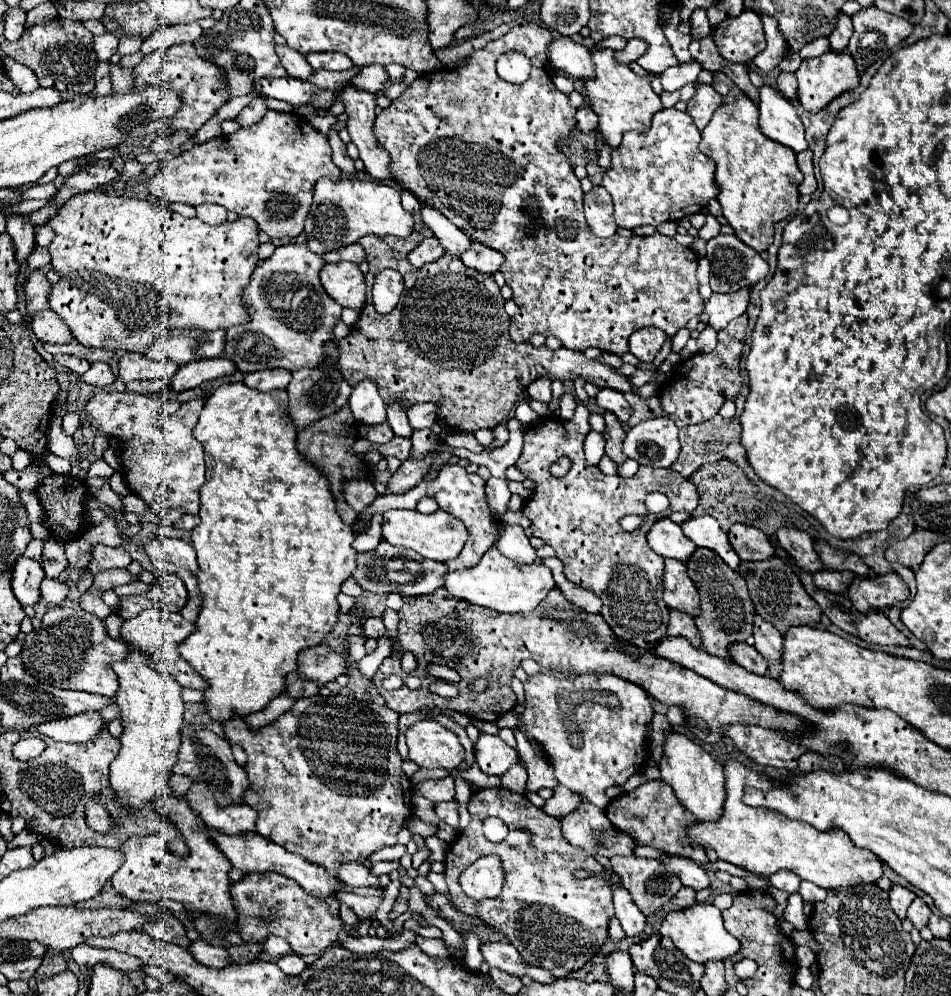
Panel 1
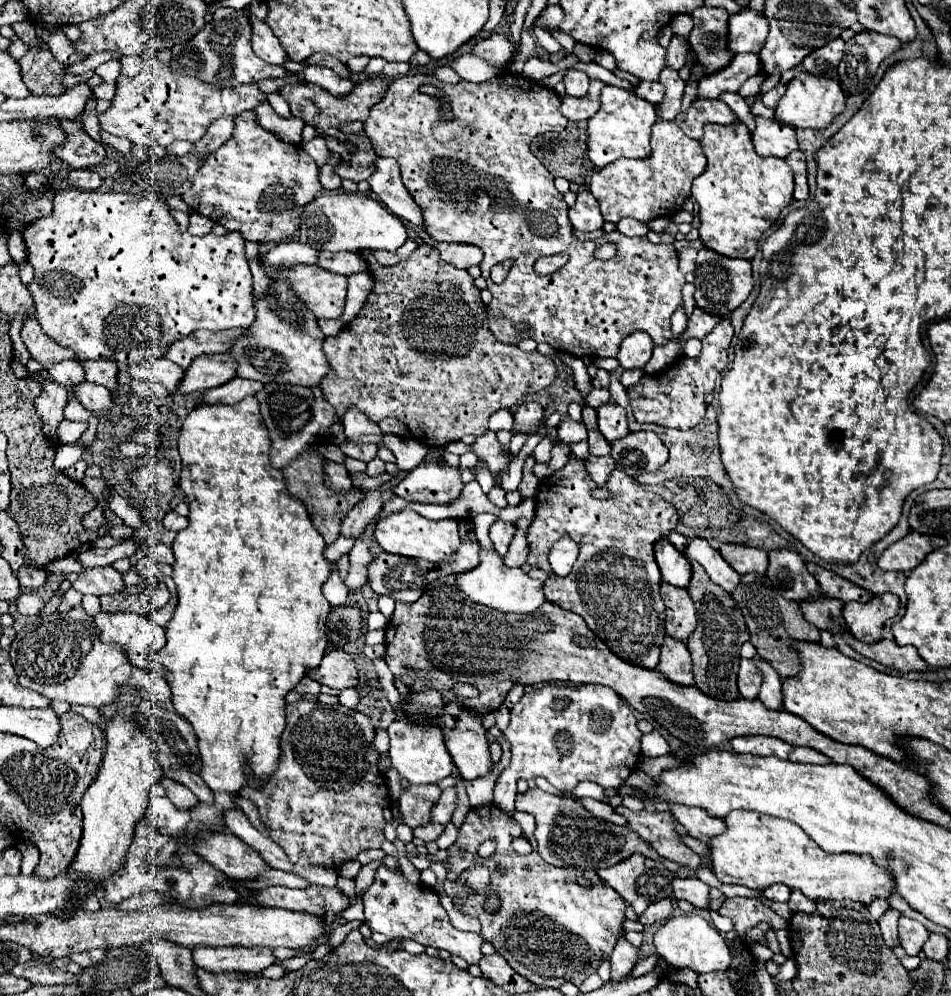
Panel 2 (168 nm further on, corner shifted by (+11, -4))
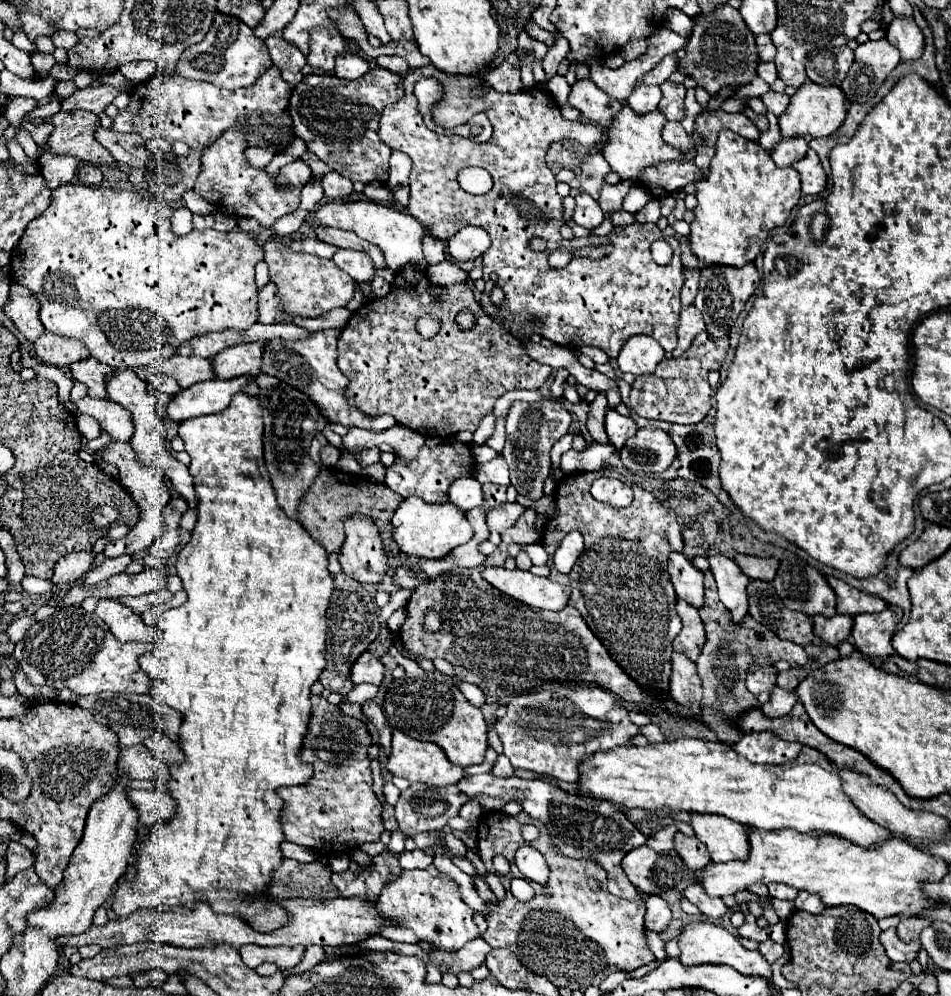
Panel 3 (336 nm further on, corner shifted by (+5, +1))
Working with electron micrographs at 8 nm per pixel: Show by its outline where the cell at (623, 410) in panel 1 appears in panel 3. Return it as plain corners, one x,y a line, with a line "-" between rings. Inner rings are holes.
608,411
606,415
606,433
610,443
616,447
616,451
620,451
624,447
624,443
634,437
634,433
638,431
638,425
634,423
632,417
624,417
616,411

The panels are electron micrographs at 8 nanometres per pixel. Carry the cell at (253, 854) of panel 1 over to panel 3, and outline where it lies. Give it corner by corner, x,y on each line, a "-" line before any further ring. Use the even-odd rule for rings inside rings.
128,791
126,797
138,811
140,823
152,827
162,819
170,819
174,813
174,801
158,791

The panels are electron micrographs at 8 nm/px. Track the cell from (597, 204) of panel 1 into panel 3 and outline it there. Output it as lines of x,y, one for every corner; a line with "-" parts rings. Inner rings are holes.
578,193
574,199
576,199
574,221
576,221
580,227
596,229
596,227
602,223
602,219
604,219
604,211
600,209
598,201
592,199
592,197
586,195
586,193

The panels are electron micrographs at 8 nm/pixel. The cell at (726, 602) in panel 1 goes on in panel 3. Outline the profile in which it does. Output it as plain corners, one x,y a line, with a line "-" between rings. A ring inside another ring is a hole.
710,571
704,573
704,589
706,589
706,597
704,597
704,607
700,611
700,619
706,631
706,645
696,661
698,675
704,687
702,719
706,727
716,733
718,741
726,745
734,745
744,735
744,731
736,727
736,719
744,715
746,711
760,705
758,699
754,699
754,695
746,689
746,673
750,671
750,667
752,665
770,667
780,659
788,661
790,667
804,667
808,657
800,645
778,639
770,629
766,629
762,623
752,619
750,615
744,617
742,625
732,625
730,613
718,599
714,575

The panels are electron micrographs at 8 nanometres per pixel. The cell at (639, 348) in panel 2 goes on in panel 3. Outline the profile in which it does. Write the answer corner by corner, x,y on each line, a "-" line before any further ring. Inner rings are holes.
634,335
628,339
628,343
622,347
618,355
618,367
624,373
634,375
646,375
656,369
656,365
664,359
662,347
646,335

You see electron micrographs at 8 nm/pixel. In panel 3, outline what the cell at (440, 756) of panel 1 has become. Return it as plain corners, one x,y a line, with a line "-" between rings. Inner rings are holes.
392,731
392,753
386,759
384,765
392,775
396,777
404,777
410,783
430,783
434,787
440,785
450,785
450,783
458,783
464,777
464,769
450,763
446,759
446,755
442,753
440,747
436,747
436,743
424,743
424,741
416,741
410,739
406,733
402,731

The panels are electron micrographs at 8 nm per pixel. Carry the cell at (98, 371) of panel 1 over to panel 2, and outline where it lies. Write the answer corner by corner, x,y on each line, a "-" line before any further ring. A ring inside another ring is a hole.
84,380
84,384
76,384
76,388
72,388
72,394
84,408
92,410
94,414
104,414
112,404
112,394
102,384

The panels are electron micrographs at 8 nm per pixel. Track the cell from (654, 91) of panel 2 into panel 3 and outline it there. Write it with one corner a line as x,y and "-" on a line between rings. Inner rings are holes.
640,85
632,91
632,95
626,99
630,109
636,111
636,115
646,115
658,107
658,101
662,99
660,87
650,87
650,85

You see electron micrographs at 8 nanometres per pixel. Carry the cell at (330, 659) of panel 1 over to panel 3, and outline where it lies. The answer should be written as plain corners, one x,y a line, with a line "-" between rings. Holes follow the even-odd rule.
364,651
358,661
352,665
352,673
350,673
352,681
356,685
360,683
372,683
372,685
380,685
384,679
384,665
378,657
374,657
370,651

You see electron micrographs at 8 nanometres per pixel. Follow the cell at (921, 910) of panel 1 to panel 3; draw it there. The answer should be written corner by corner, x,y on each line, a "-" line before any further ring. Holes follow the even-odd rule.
902,917
900,923
896,925
898,939
902,939
904,943
914,941
920,937
920,931
924,927
928,927
930,923
932,923
932,919
928,919
928,917

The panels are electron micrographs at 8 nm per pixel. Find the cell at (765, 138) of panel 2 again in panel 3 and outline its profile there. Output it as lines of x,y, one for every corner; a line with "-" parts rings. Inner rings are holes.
794,137
794,139
782,139
776,149
772,151
772,161
778,167
790,167
792,163
796,163
798,159
802,159
802,155
806,155
808,151
808,143
804,137

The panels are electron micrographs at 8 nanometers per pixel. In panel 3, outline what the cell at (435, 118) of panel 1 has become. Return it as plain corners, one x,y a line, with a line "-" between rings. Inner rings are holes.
434,65
422,67
422,69
414,69
404,77
404,87
406,87
406,95
394,103
388,105
382,111
382,119
380,119
380,139
390,147
390,149
398,149
406,155
412,157
414,167
410,173
410,203
408,203
408,213
414,215
434,237
448,241
460,227
464,225
476,225
488,231
492,245
484,251
482,259
484,259
484,275
482,279
486,281
486,289
482,293
482,309
500,319
506,327
510,327
518,337
528,337
530,331
538,333
544,339
550,339
556,345
562,347
570,347
570,349
578,349
584,345
594,345
600,347
608,353
608,357
616,359
622,345
632,337
632,335
650,335
654,337
664,351
674,351
676,347
676,327
678,327
678,313
680,313
680,287
682,287
682,277
684,277
684,269
682,269
682,261
680,261
680,247
678,247
678,239
676,237
668,237
668,243
672,245
672,263
662,267
658,265
652,255
650,255
650,245
656,239
664,239
662,231
656,227
656,223
632,223
630,227
614,227
610,231
610,235
604,237
588,237
588,239
572,239
572,241
564,241
560,235
560,227
564,225
562,221
562,197
556,193
556,179
554,173
550,169
546,169
546,151
554,141
562,141
562,139
572,139
580,144
590,147
596,145
598,139
602,139
602,129
596,125
582,125
578,121
566,121
560,115
560,109
552,103
552,97
548,97
544,91
518,91
516,95
500,95
498,91
494,91
492,87
486,87
486,95
474,95
472,87
476,85
474,77
462,77
462,79
454,79
448,77
446,73
438,71
-
420,75
424,77
434,77
440,83
444,83
444,111
446,113
486,113
494,125
494,139
490,143
472,143
468,139
458,139
458,137
448,137
448,135
438,135
434,131
428,131
422,123
420,113
416,111
416,97
414,97
414,85
420,79
-
464,167
482,167
486,169
492,179
494,179
494,187
486,193
486,195
470,195
466,191
460,189
456,175
460,169
-
532,237
542,237
548,241
548,249
542,253
536,253
532,249
528,249
528,243
-
604,243
612,243
612,251
608,255
604,255
602,259
588,259
588,257
574,257
570,261
568,267
554,271
548,267
548,255
558,249
560,245
564,247
572,247
574,251
590,247
590,245
604,245
-
496,271
498,273
498,285
504,291
504,301
498,305
494,305
490,301
490,291
494,287
494,283
490,281
490,273

